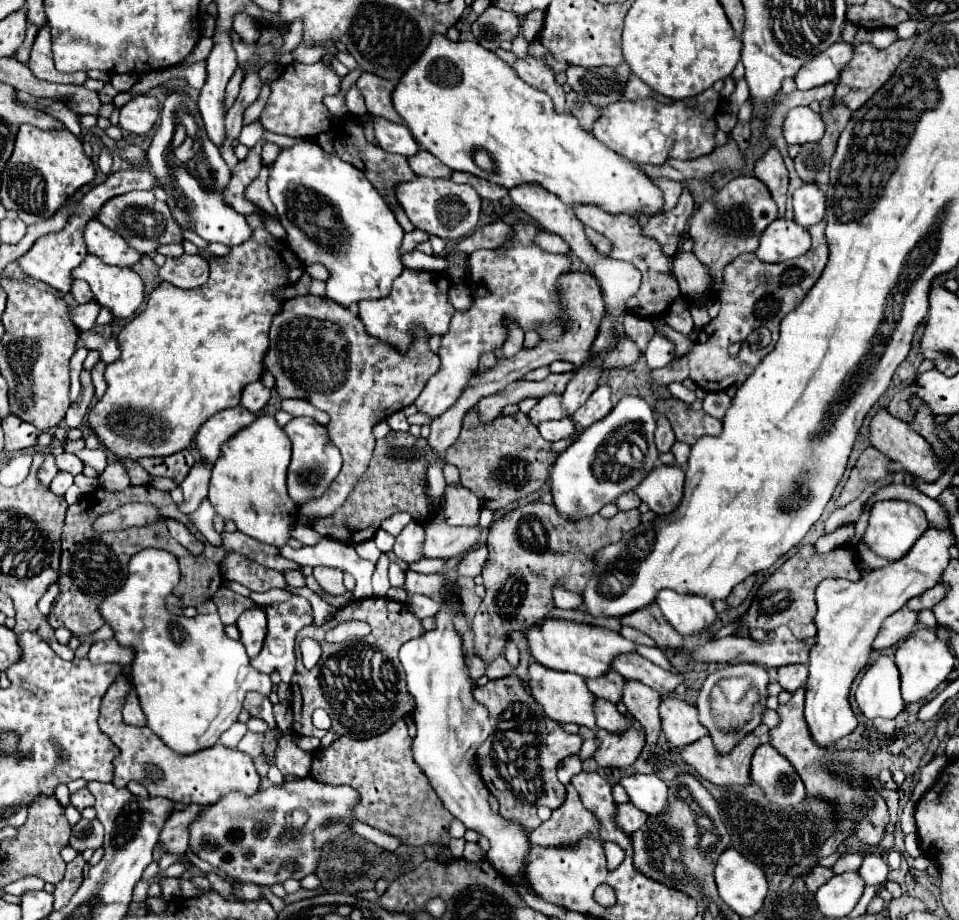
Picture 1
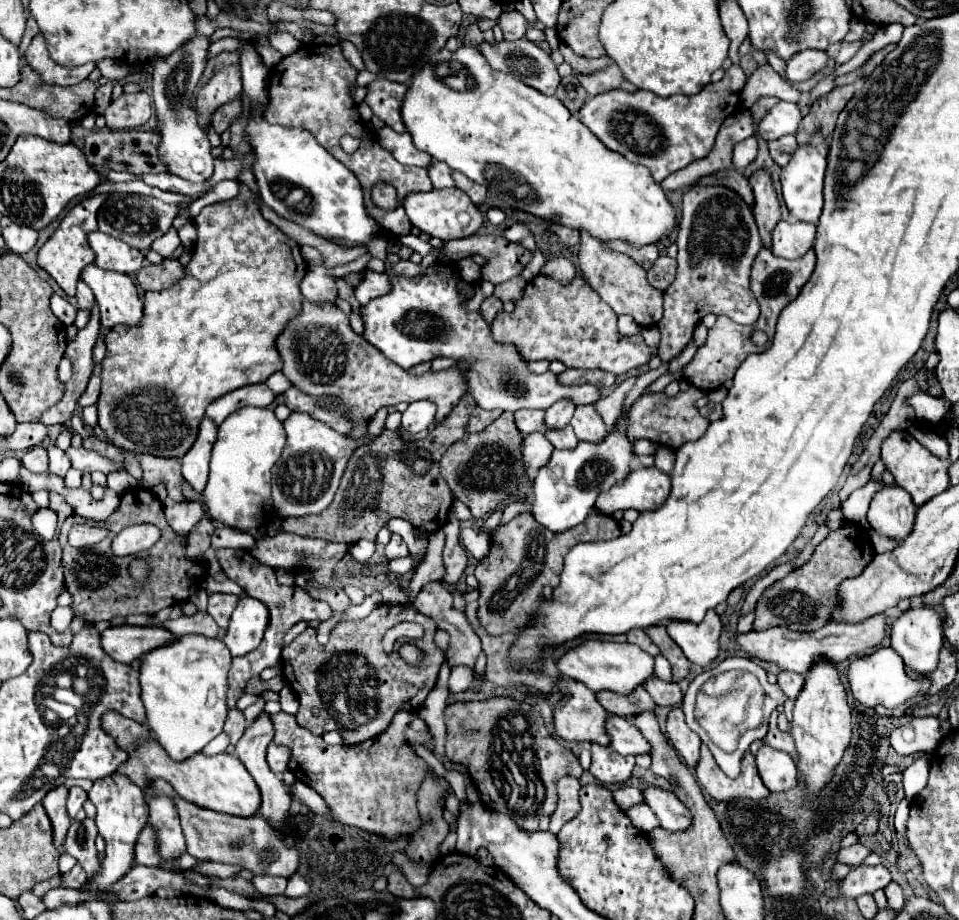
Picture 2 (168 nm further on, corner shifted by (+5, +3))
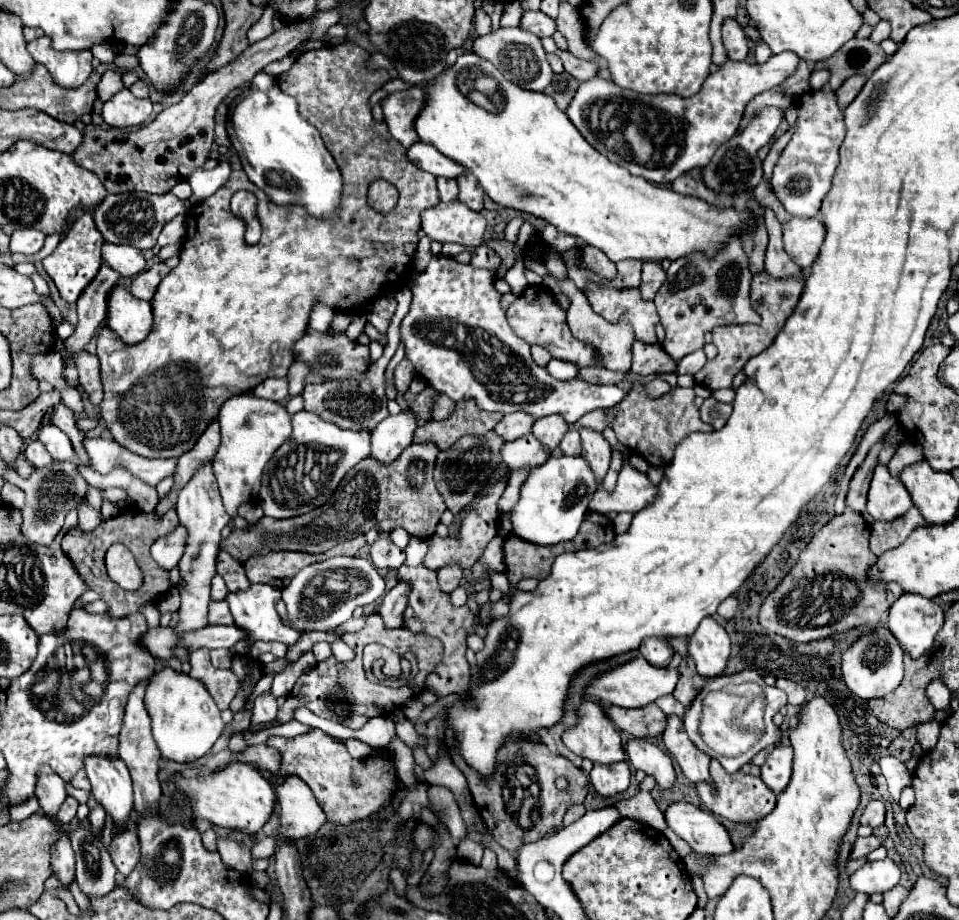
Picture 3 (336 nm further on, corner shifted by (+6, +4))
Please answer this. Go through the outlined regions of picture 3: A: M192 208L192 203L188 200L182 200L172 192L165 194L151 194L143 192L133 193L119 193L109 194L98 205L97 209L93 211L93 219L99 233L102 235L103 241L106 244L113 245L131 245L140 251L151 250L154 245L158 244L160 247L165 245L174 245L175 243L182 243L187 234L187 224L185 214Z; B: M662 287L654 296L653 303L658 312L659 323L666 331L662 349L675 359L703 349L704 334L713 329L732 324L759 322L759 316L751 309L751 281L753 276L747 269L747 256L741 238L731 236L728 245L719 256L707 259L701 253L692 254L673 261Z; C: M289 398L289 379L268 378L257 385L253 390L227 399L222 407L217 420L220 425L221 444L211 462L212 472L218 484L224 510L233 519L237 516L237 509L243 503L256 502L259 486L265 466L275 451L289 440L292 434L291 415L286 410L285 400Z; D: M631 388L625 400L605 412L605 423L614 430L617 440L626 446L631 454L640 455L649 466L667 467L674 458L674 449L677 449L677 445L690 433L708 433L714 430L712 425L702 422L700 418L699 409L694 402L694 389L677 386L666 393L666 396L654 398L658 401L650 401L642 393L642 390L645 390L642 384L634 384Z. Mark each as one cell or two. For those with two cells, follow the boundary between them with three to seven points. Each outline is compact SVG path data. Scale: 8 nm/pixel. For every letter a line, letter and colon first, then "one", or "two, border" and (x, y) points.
A: two, border (184, 214), (177, 214), (161, 229), (156, 241), (157, 243)
B: one
C: two, border (249, 391), (256, 396), (284, 402)
D: one

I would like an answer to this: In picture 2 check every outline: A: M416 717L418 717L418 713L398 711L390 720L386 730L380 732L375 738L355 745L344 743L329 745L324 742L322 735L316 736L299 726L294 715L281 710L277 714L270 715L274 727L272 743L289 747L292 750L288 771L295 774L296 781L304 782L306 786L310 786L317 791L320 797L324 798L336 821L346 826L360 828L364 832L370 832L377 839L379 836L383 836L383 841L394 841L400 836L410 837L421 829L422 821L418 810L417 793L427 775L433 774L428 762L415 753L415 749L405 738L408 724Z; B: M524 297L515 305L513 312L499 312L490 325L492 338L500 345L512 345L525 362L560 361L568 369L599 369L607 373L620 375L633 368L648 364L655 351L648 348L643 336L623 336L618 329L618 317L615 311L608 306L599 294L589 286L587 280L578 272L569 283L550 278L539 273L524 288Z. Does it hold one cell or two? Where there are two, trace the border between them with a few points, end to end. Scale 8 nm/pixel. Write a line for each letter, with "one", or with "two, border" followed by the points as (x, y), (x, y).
A: one
B: one

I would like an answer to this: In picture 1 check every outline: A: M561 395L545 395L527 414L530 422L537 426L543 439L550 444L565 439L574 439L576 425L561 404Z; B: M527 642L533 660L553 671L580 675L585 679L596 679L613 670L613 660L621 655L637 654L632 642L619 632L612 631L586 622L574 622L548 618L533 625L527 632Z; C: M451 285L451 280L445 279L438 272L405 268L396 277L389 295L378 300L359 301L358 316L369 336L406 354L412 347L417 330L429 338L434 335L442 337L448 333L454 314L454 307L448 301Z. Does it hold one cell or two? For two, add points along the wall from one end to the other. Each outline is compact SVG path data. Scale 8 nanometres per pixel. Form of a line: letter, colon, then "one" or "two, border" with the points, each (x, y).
A: two, border (569, 417), (544, 420), (537, 426)
B: one
C: one

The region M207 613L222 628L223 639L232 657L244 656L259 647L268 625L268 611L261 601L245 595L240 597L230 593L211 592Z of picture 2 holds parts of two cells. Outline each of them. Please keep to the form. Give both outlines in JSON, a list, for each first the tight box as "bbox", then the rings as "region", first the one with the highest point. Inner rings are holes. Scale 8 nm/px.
[{"bbox":[207,592,240,632],"region":[[[211,592],[208,595],[209,604],[207,613],[217,622],[222,631],[225,632],[240,596],[224,592]]]},{"bbox":[223,597,268,657],"region":[[[240,597],[223,639],[232,657],[244,656],[259,647],[268,625],[268,611],[261,601]]]}]

